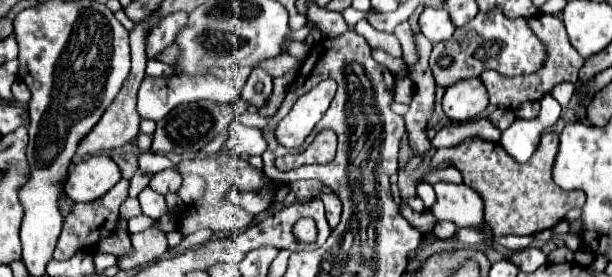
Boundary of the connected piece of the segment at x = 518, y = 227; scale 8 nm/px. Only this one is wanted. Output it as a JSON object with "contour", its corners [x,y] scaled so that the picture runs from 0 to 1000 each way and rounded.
{"contour":[[[889,480],[882,495],[876,552],[859,588],[837,581],[837,567],[830,567],[827,538],[817,516],[771,495],[771,502],[761,502],[758,516],[745,523],[745,531],[735,531],[735,538],[712,538],[712,552],[706,560],[703,603],[712,610],[719,588],[735,588],[755,625],[758,661],[765,675],[775,675],[778,690],[784,690],[784,704],[791,718],[791,747],[794,747],[794,805],[801,812],[807,856],[817,856],[817,848],[876,848],[889,827],[902,827],[912,798],[922,791],[922,776],[931,755],[951,747],[958,726],[954,690],[922,690],[902,653],[902,596],[908,574],[908,552],[912,552],[912,487],[908,480]]]}

